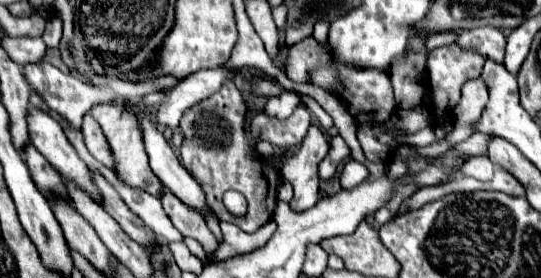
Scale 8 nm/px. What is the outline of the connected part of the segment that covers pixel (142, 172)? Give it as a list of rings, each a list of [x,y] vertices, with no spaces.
[[[109,101],[109,103],[93,105],[89,115],[101,125],[105,137],[109,139],[109,145],[111,145],[111,149],[115,153],[115,161],[117,161],[117,171],[115,171],[117,177],[121,181],[125,181],[127,185],[147,189],[153,197],[159,197],[164,187],[149,167],[149,159],[147,159],[147,153],[145,153],[145,147],[143,147],[143,137],[141,137],[141,125],[139,125],[139,119],[137,119],[137,111],[133,111],[131,107],[127,107],[121,101]]]

